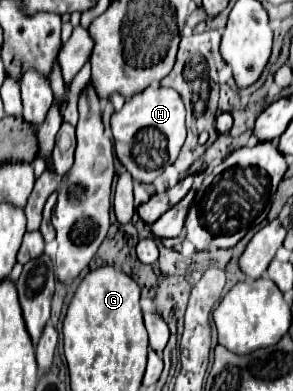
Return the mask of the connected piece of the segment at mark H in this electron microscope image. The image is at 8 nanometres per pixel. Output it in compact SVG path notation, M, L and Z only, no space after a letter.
M149 86L125 102L125 106L113 114L111 132L115 154L127 172L143 182L151 184L167 164L173 164L185 142L185 106L181 96L173 88Z

